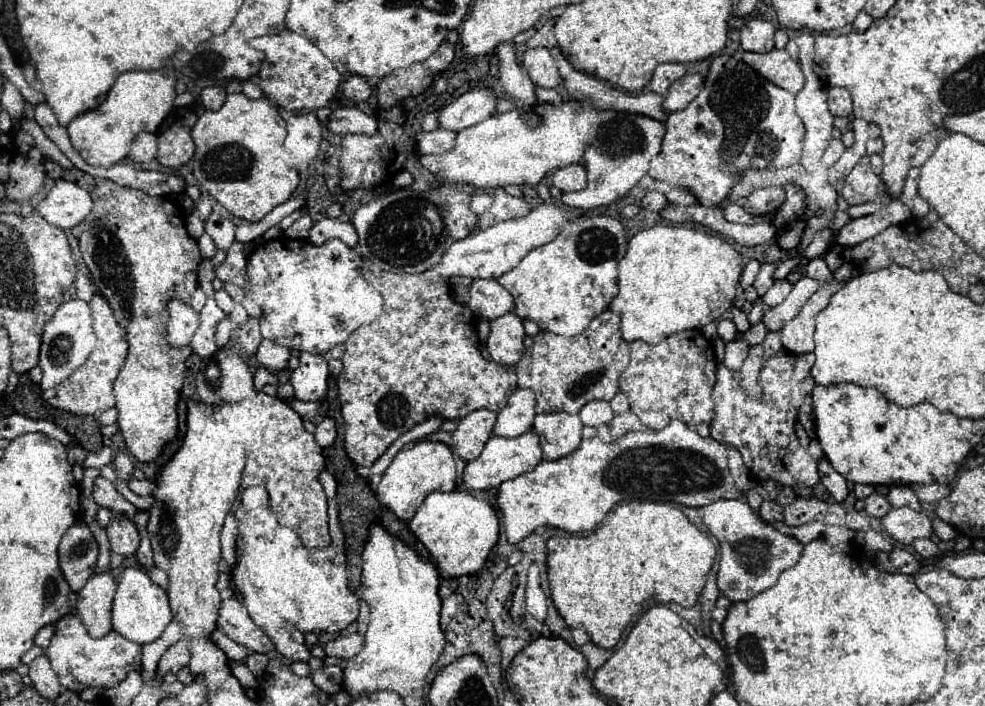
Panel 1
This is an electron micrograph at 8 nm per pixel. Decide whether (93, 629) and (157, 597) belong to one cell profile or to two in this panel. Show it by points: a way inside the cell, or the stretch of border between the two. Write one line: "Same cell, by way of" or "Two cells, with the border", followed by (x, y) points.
Two cells, with the border (113, 630), (112, 609), (114, 597), (116, 591), (118, 590), (117, 575)

